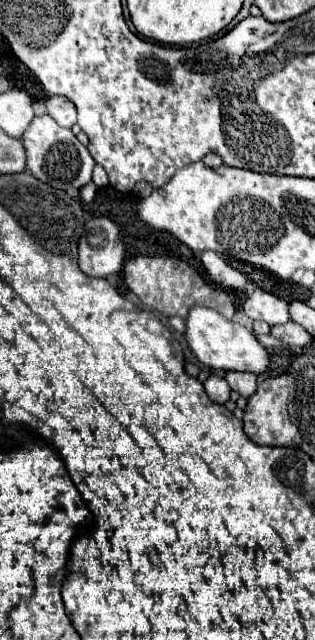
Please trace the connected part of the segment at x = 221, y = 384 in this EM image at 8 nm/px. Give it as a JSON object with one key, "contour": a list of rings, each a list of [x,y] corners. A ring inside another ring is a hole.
{"contour":[[[210,375],[206,381],[204,381],[204,389],[208,393],[208,397],[214,401],[214,403],[226,403],[230,399],[230,387],[226,383],[224,377],[218,377],[218,375]]]}

